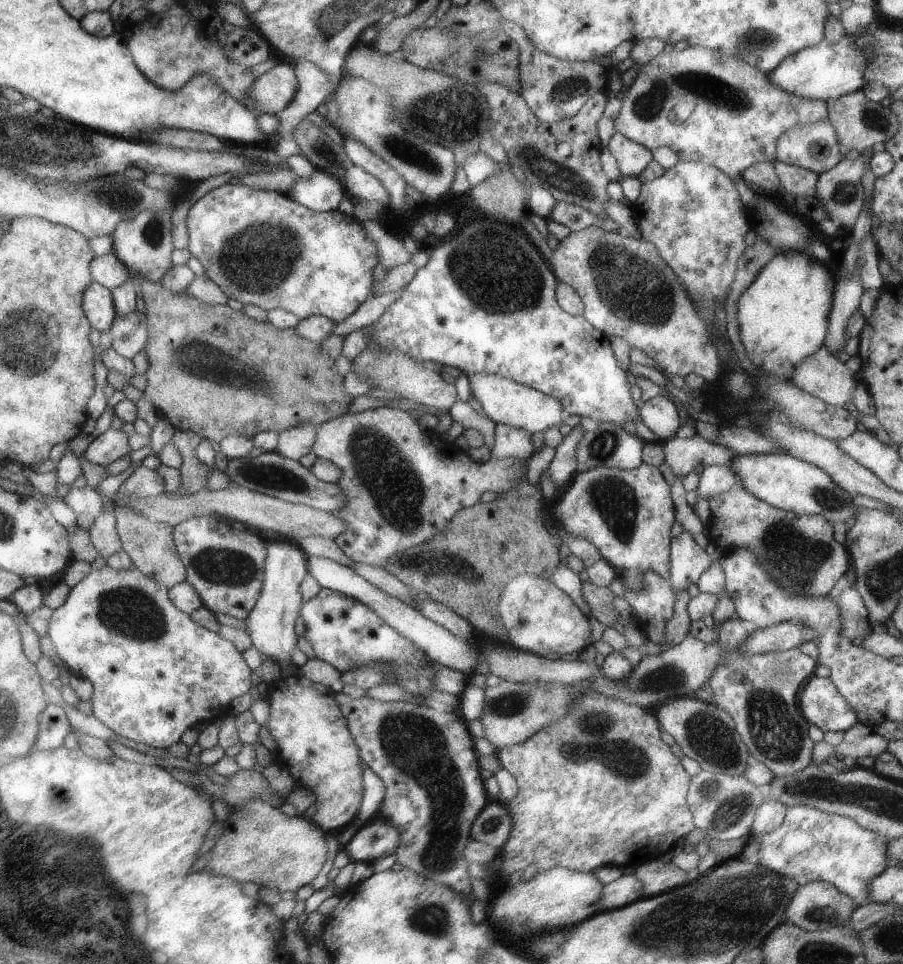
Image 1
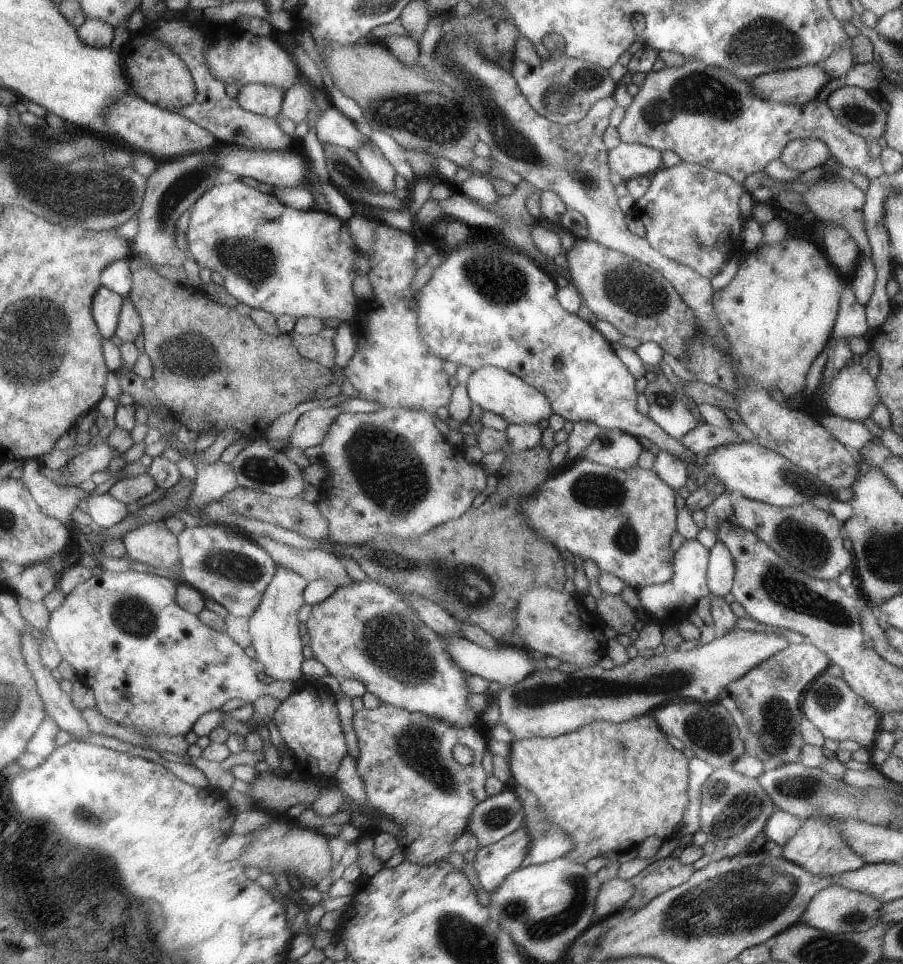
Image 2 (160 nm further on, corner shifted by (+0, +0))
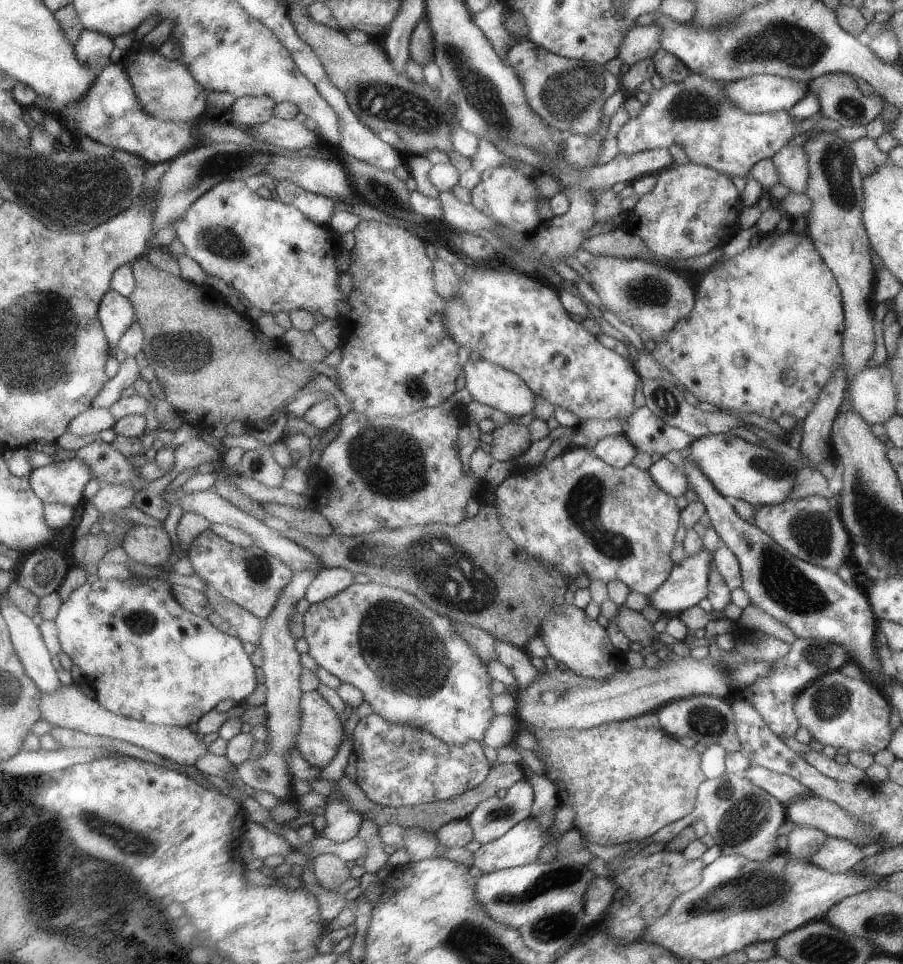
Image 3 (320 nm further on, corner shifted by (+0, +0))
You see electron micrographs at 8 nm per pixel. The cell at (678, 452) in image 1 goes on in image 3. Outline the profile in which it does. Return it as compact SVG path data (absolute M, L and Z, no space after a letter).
M666 456L652 463L647 471L665 493L677 500L684 497L687 486L685 474Z

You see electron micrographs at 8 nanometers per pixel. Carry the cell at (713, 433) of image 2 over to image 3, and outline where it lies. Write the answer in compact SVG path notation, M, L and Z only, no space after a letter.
M647 406L635 408L626 418L626 435L638 453L662 454L670 451L685 453L697 439L676 427L668 426Z

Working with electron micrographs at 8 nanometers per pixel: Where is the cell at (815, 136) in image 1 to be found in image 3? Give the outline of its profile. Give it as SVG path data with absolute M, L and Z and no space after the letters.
M786 144L771 159L780 184L792 193L804 194L809 179L808 155L804 147Z

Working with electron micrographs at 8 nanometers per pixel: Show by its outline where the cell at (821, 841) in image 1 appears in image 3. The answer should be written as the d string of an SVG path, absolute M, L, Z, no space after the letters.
M828 837L812 855L810 862L828 872L843 873L852 870L866 855L867 852L853 842Z

